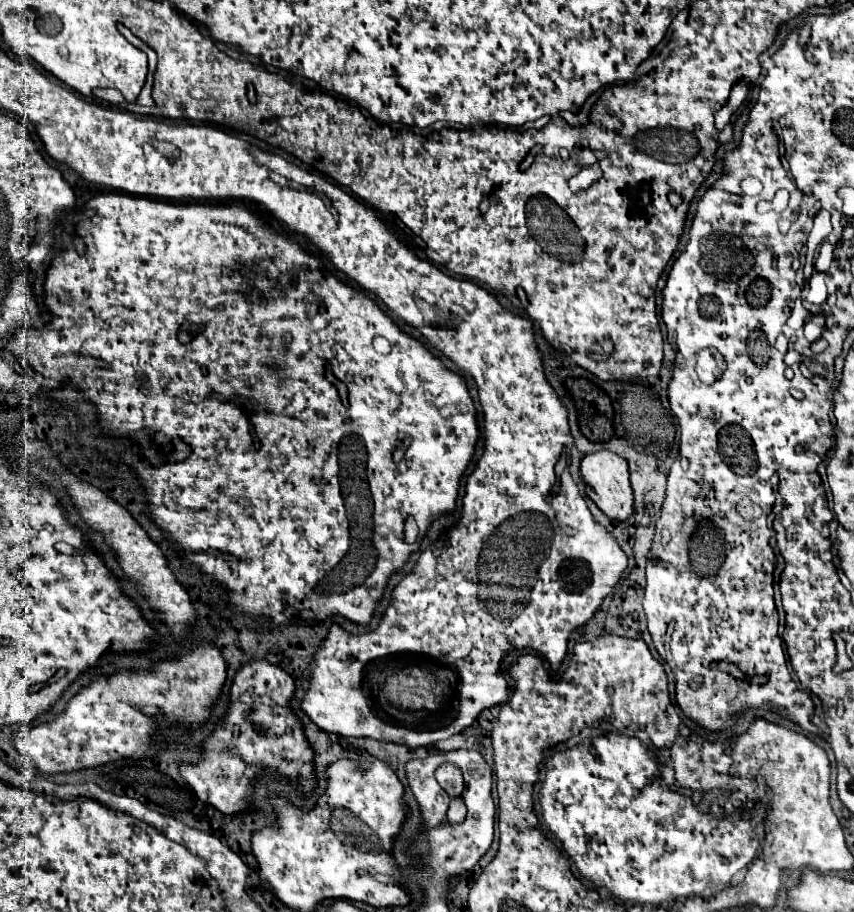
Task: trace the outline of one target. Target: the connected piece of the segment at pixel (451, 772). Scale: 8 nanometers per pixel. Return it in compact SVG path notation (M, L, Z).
M441 765L437 771L435 771L435 777L439 781L439 785L443 789L449 789L449 787L463 787L463 777L459 773L459 767L455 765Z

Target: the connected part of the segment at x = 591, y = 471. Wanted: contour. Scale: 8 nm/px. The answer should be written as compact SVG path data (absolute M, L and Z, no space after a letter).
M609 449L589 453L581 459L581 477L587 485L587 495L597 503L597 507L615 521L625 521L633 513L633 491L629 485L629 471L627 461L619 455L615 455Z

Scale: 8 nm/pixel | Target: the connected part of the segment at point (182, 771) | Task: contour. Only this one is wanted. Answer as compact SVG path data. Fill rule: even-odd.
M265 659L241 665L231 685L225 725L219 723L207 737L199 763L179 763L179 775L193 787L201 801L227 815L247 809L249 785L255 779L255 767L259 765L273 767L281 775L295 779L305 793L315 787L311 765L313 753L299 719L289 709L293 691L293 677L281 667L275 667ZM241 753L245 753L245 761L241 759Z

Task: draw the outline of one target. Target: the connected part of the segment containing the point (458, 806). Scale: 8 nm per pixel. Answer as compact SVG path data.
M453 801L451 807L449 807L449 811L447 811L447 823L451 823L451 825L463 823L465 821L465 813L467 813L465 805L461 801Z

